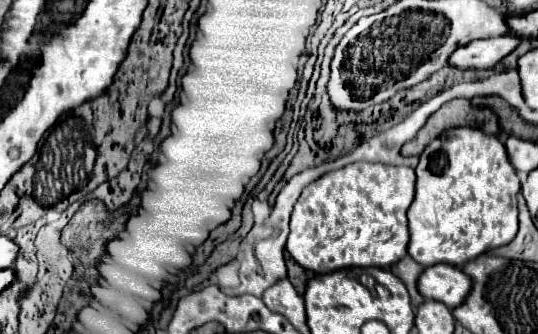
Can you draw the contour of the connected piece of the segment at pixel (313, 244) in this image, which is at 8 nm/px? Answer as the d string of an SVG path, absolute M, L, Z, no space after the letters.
M356 161L312 181L300 195L286 249L296 263L314 273L344 267L390 267L408 253L406 211L414 199L416 173L404 165Z

